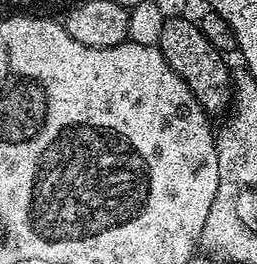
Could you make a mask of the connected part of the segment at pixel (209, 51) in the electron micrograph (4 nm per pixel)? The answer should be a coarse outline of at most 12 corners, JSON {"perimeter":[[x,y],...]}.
{"perimeter":[[168,17],[158,50],[207,115],[232,105],[232,69],[197,20]]}

